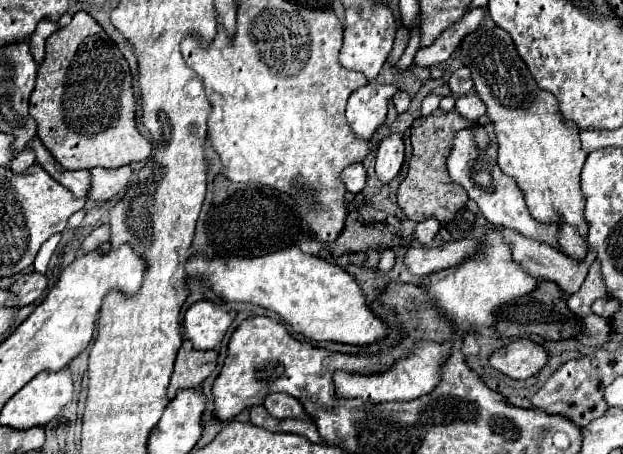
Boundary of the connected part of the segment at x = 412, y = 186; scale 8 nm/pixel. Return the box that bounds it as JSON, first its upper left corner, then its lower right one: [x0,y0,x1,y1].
[397,111,489,225]

